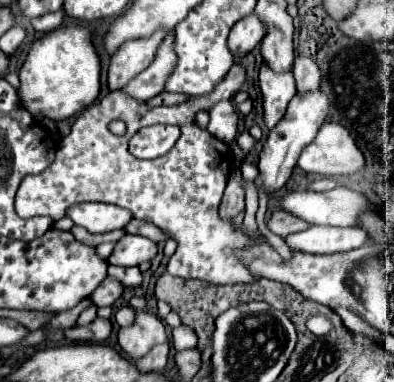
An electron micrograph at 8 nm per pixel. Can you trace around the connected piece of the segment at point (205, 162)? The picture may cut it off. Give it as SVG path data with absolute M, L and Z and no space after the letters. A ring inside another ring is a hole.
M236 61L218 87L214 87L208 95L190 97L182 105L146 107L144 103L132 103L132 99L124 99L124 95L106 95L98 103L86 107L84 113L76 119L70 135L60 141L52 165L40 175L28 175L28 179L20 183L20 191L16 193L18 215L48 215L58 221L74 203L112 203L132 211L136 219L150 221L164 229L164 233L178 243L178 249L167 264L168 273L184 279L206 279L220 285L248 283L256 279L234 257L234 249L246 245L246 237L218 215L218 205L232 169L232 149L226 143L214 147L216 139L210 133L192 127L192 115L196 115L200 109L212 109L216 103L232 99L242 89L244 81L246 69ZM114 119L122 119L126 123L126 133L122 137L110 133L108 129ZM158 123L180 125L180 139L162 157L150 161L134 159L128 153L130 137L138 129Z

